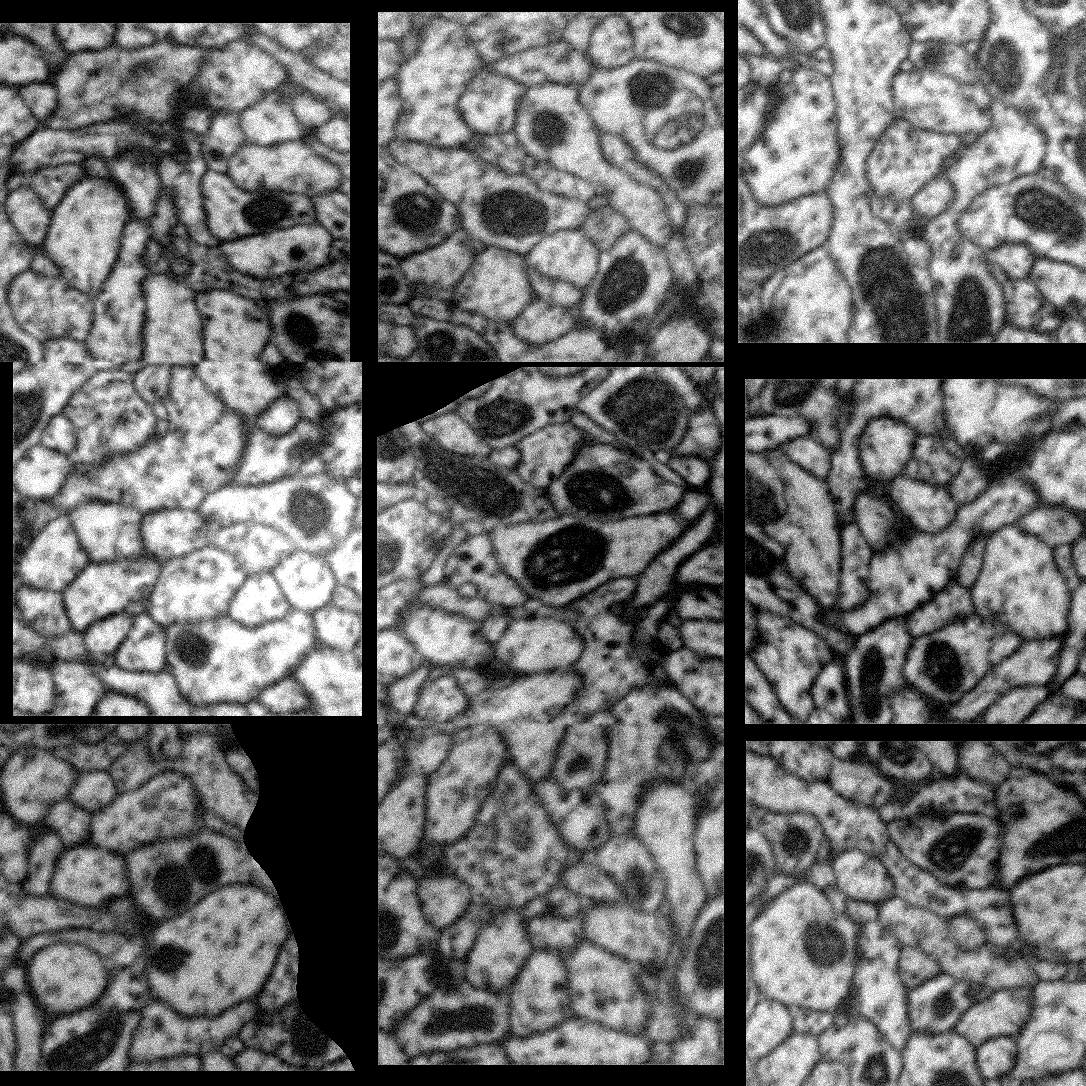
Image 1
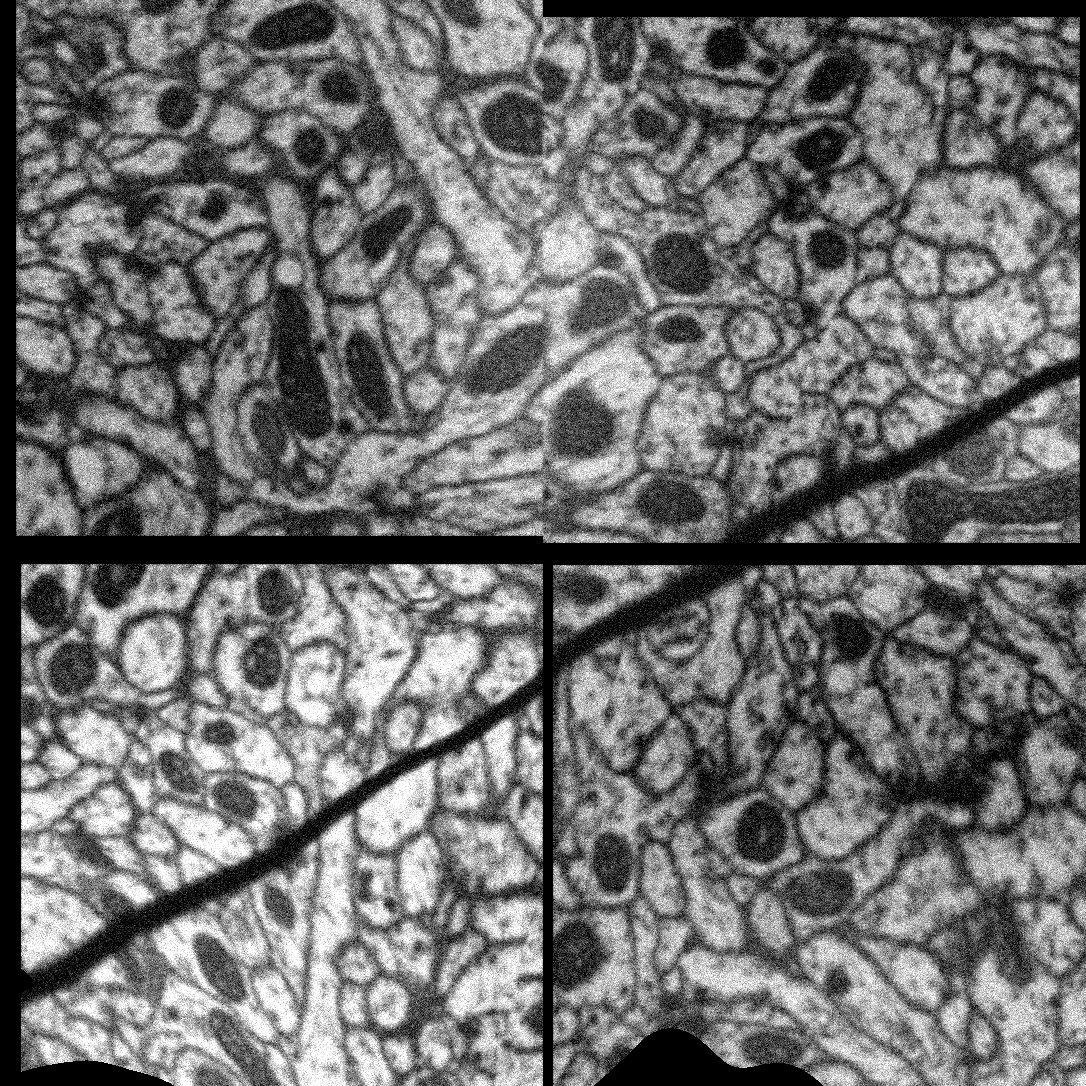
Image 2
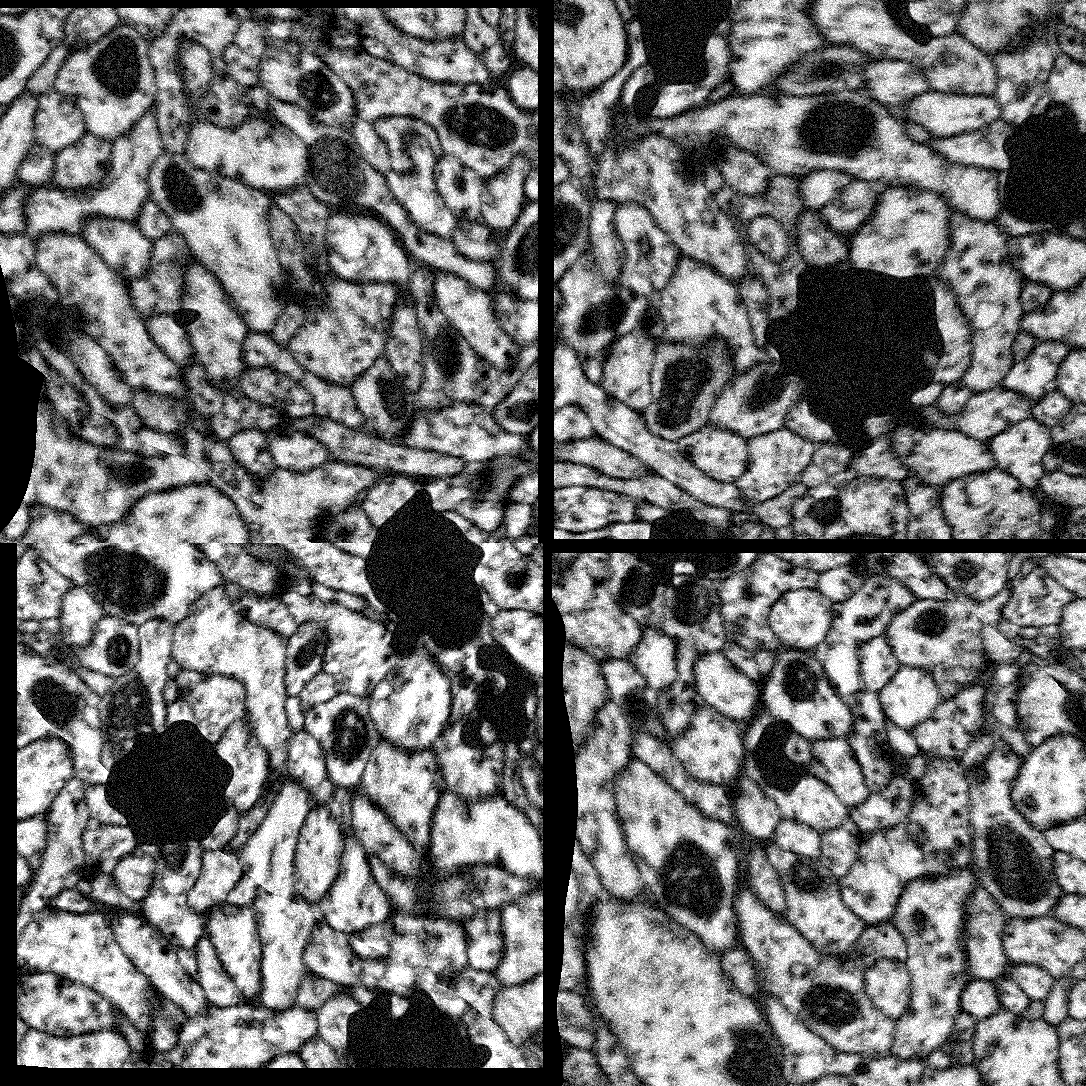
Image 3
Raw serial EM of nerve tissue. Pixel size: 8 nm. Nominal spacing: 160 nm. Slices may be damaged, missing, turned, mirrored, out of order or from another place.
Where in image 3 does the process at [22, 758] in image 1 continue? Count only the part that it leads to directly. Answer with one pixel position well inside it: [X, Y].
[714, 747]

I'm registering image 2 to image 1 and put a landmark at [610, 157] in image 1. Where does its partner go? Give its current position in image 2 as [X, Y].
[745, 623]

